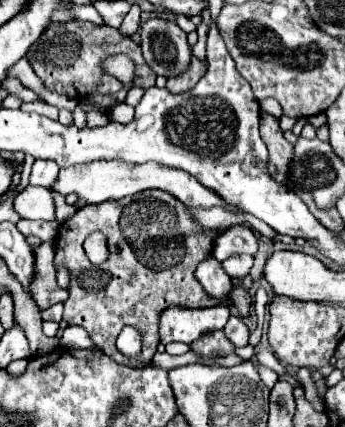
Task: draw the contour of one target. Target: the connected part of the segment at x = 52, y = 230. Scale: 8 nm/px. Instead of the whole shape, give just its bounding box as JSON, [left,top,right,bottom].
[18,219,60,241]

